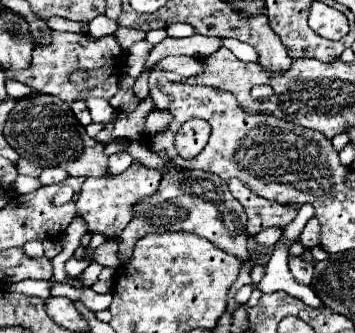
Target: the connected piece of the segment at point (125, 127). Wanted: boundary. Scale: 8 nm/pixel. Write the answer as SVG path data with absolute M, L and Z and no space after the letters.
M148 95L132 112L122 112L114 121L113 138L127 138L130 141L140 141L144 131L146 115L155 104Z

